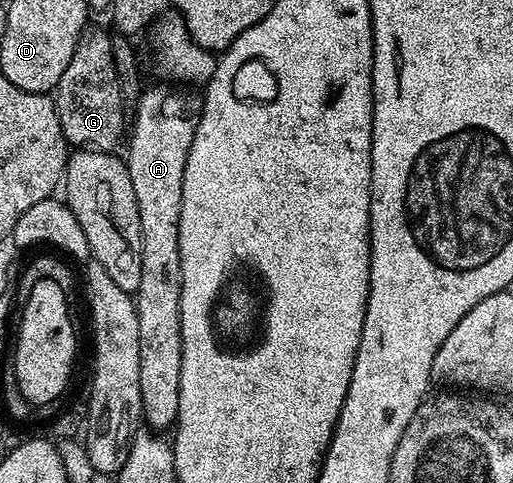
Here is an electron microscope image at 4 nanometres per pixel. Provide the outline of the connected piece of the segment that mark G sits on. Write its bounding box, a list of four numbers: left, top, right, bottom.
[54,30,126,152]

